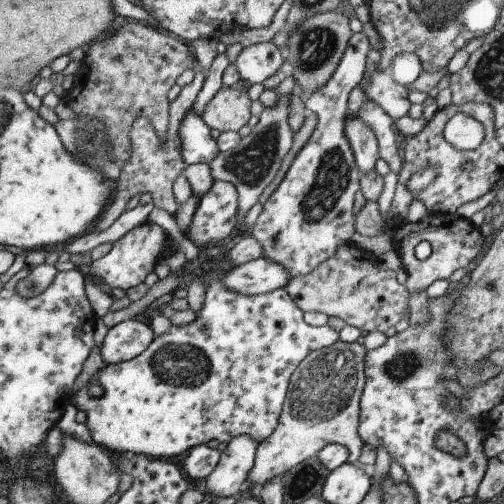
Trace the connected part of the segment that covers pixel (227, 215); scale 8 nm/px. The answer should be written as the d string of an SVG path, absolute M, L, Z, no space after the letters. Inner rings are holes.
M214 181L196 204L186 238L199 248L217 245L235 228L238 222L237 208L235 186L226 181Z

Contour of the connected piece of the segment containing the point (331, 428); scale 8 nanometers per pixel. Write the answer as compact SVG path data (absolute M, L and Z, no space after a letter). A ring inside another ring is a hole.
M337 340L331 346L322 350L315 350L299 362L289 378L285 401L278 419L276 430L263 443L256 446L254 464L248 475L248 487L254 484L254 491L264 483L277 476L282 476L293 466L303 460L312 458L326 445L336 443L343 446L348 453L346 462L357 464L360 456L362 441L358 434L358 415L360 412L360 399L364 388L364 357L367 350L359 341L345 343Z

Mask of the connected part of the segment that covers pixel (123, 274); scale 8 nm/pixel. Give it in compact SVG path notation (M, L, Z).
M150 222L127 232L112 245L111 250L103 258L89 264L92 280L99 288L109 293L113 288L127 291L127 289L143 283L147 274L153 270L152 264L157 256L163 252L160 259L164 259L172 249L172 242L169 242L169 246L165 248L163 240L164 235L161 228Z

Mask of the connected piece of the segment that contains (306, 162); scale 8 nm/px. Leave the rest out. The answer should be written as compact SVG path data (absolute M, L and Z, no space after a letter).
M362 31L353 33L333 75L322 88L315 90L315 93L307 98L304 103L304 117L314 112L317 115L317 126L309 136L309 140L297 152L293 162L289 164L279 186L261 206L261 212L255 224L251 226L251 237L259 240L260 246L264 249L264 256L261 258L266 257L287 267L290 270L290 278L310 273L323 260L333 255L341 244L348 244L352 236L355 221L351 216L351 209L355 192L360 190L361 175L356 168L354 155L344 134L344 117L346 116L348 93L358 86L366 68L365 55L370 45L371 40Z

